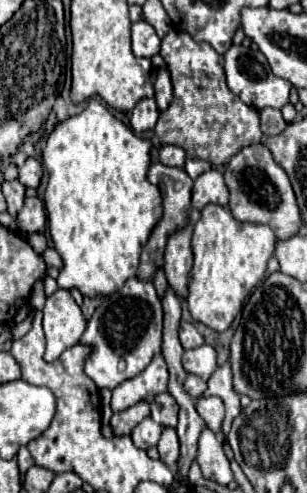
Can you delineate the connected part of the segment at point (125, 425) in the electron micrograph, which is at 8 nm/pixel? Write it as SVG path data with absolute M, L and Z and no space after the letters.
M137 402L127 410L115 412L111 418L113 432L117 436L127 436L129 430L133 430L133 426L137 426L145 416L149 416L149 402Z

